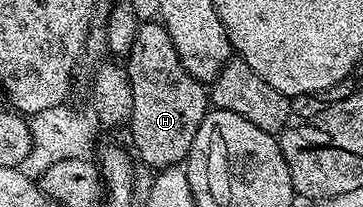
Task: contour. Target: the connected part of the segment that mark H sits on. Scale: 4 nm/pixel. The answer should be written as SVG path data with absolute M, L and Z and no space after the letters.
M144 20L142 24L140 24L139 30L137 31L137 40L133 42L131 52L126 58L125 68L129 75L129 83L133 87L133 115L129 122L129 130L131 129L131 141L135 144L135 149L139 152L140 159L143 160L145 164L152 165L152 170L155 171L182 166L184 162L186 162L189 147L193 147L193 139L197 135L197 127L201 127L203 116L209 111L209 93L205 88L204 82L193 79L193 75L189 75L189 71L185 71L185 67L173 47L173 39L169 35L169 31L158 20Z

